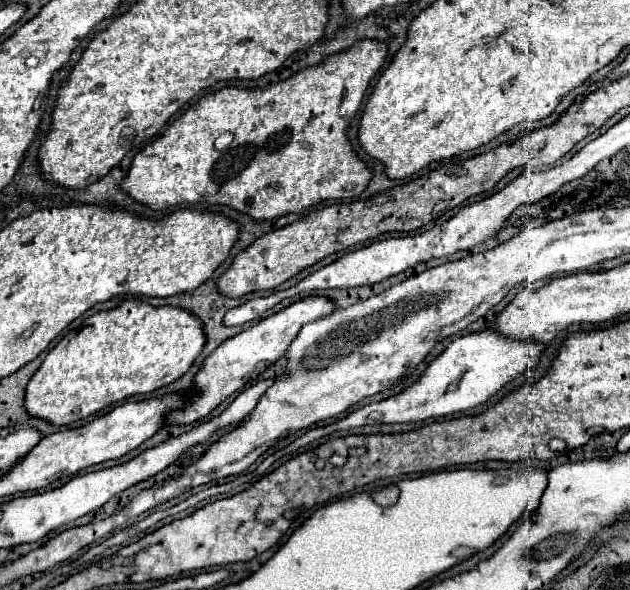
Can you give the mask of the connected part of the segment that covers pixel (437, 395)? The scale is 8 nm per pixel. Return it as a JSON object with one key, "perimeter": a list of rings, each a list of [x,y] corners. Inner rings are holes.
{"perimeter":[[[485,329],[485,331],[477,331],[477,333],[467,333],[463,337],[457,337],[437,359],[433,359],[427,367],[427,371],[421,375],[421,379],[417,383],[413,383],[411,387],[407,387],[403,393],[395,395],[395,397],[389,397],[385,401],[379,401],[379,403],[369,403],[353,413],[349,413],[345,419],[341,421],[335,421],[327,427],[317,427],[317,429],[311,429],[307,433],[303,433],[301,437],[297,437],[291,445],[287,445],[285,449],[277,451],[273,457],[265,459],[263,465],[255,471],[255,473],[247,473],[247,475],[241,475],[237,479],[233,479],[231,483],[223,483],[223,485],[213,485],[209,489],[203,489],[195,495],[191,495],[187,501],[181,501],[179,505],[167,509],[167,511],[155,511],[151,513],[147,519],[139,521],[133,529],[137,533],[141,531],[147,531],[151,525],[155,525],[157,521],[161,521],[163,517],[167,515],[175,515],[179,511],[185,511],[193,505],[197,505],[199,501],[203,499],[209,499],[209,497],[217,497],[221,493],[227,493],[231,491],[233,487],[237,485],[243,485],[243,483],[249,483],[255,479],[255,475],[265,473],[271,463],[283,455],[289,455],[289,453],[295,453],[297,449],[301,449],[303,445],[315,441],[315,439],[321,439],[323,435],[329,435],[329,433],[335,433],[335,431],[345,431],[345,429],[351,429],[351,427],[363,427],[363,425],[373,425],[373,423],[409,423],[409,421],[425,421],[429,417],[445,417],[445,415],[451,415],[451,413],[459,413],[459,411],[467,411],[467,409],[473,409],[485,401],[489,401],[495,393],[499,393],[507,383],[511,383],[515,377],[523,375],[529,367],[537,365],[541,361],[541,355],[545,351],[545,343],[541,341],[521,341],[521,339],[511,339],[511,337],[505,337],[501,335],[499,331],[495,329]]]}

